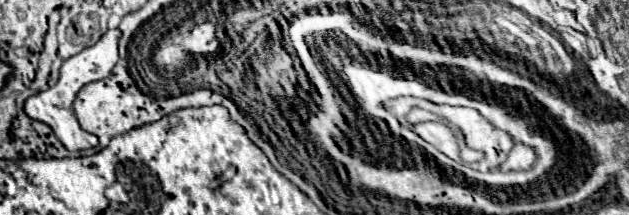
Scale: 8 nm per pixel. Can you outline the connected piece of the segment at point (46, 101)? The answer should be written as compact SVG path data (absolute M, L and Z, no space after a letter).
M107 31L101 35L101 39L93 45L93 47L87 47L85 51L81 51L79 55L67 59L63 65L61 65L61 77L57 81L57 85L49 87L47 91L43 93L37 93L29 99L29 117L37 119L37 121L43 121L47 125L51 125L51 129L55 131L57 139L65 145L67 151L81 151L81 149L91 149L97 145L97 137L83 131L79 127L79 123L75 121L75 115L71 113L71 101L75 101L75 93L85 85L85 83L91 83L91 81L99 81L103 77L107 77L107 73L111 73L111 69L115 67L117 59L119 59L119 53L117 53L117 45L119 45L119 39L121 39L121 31Z

